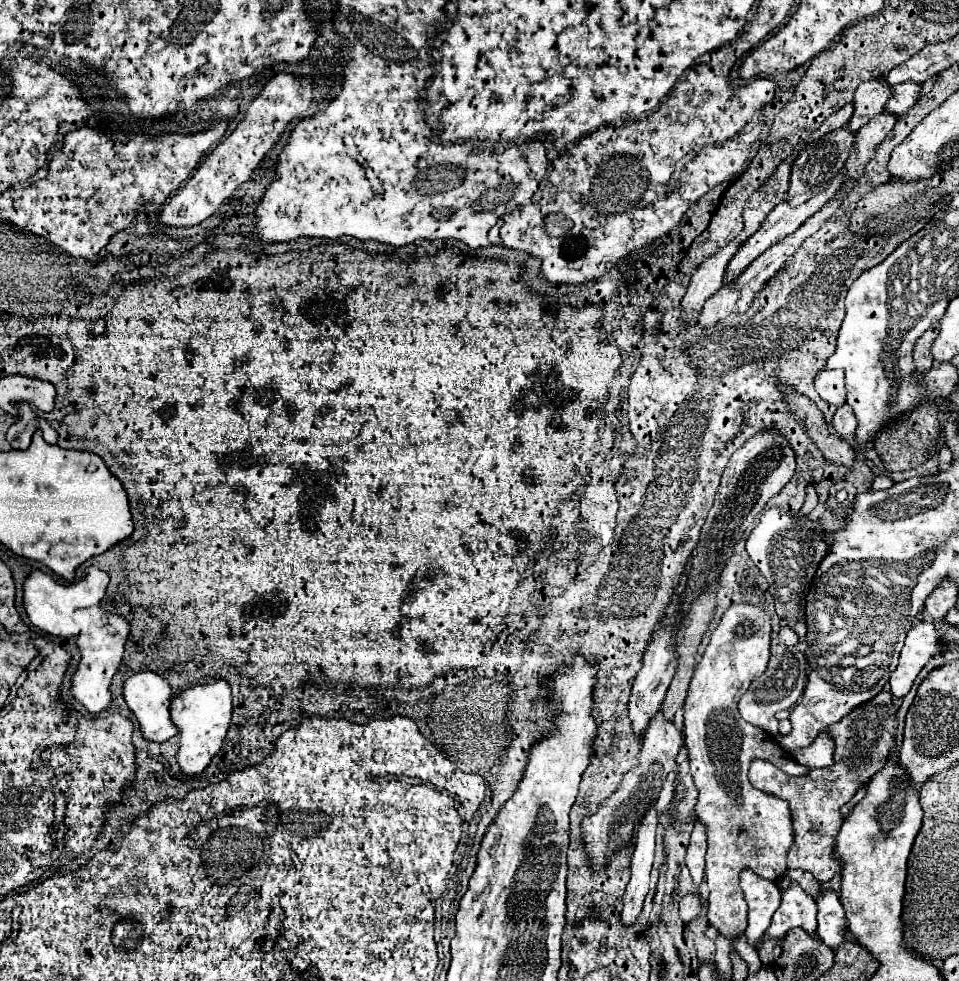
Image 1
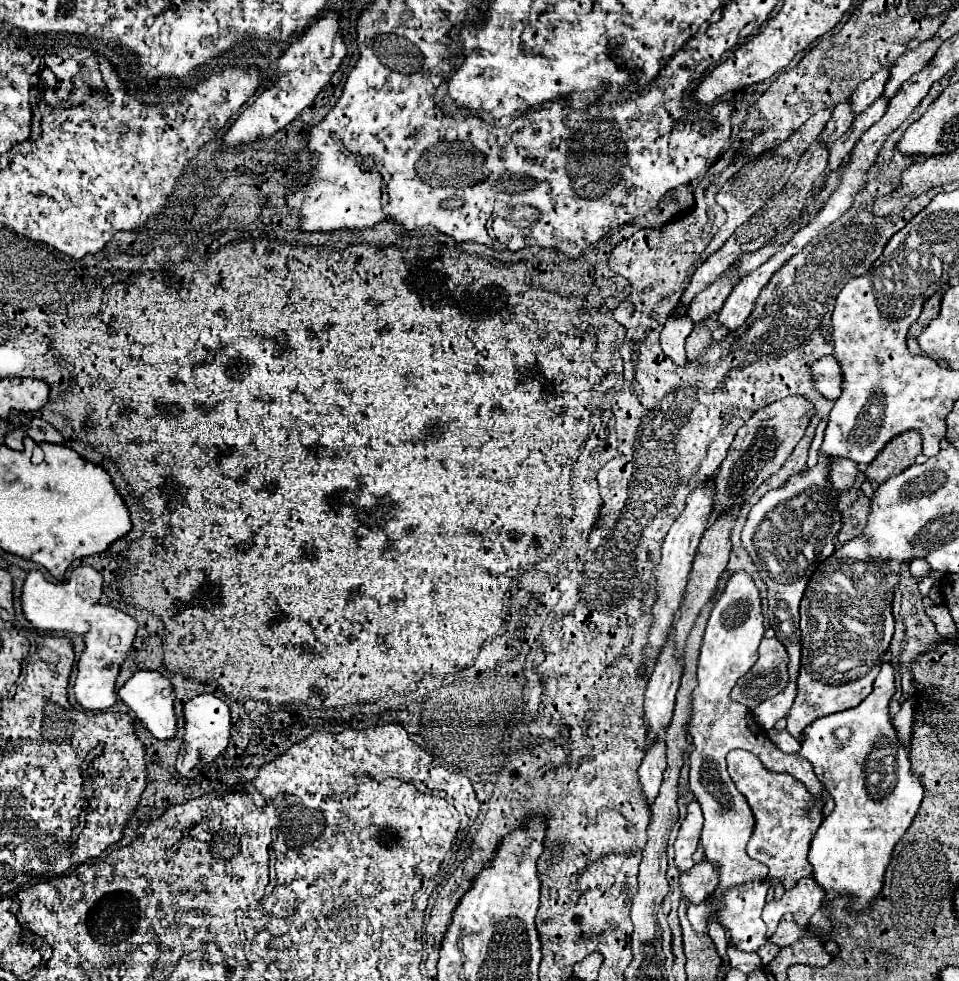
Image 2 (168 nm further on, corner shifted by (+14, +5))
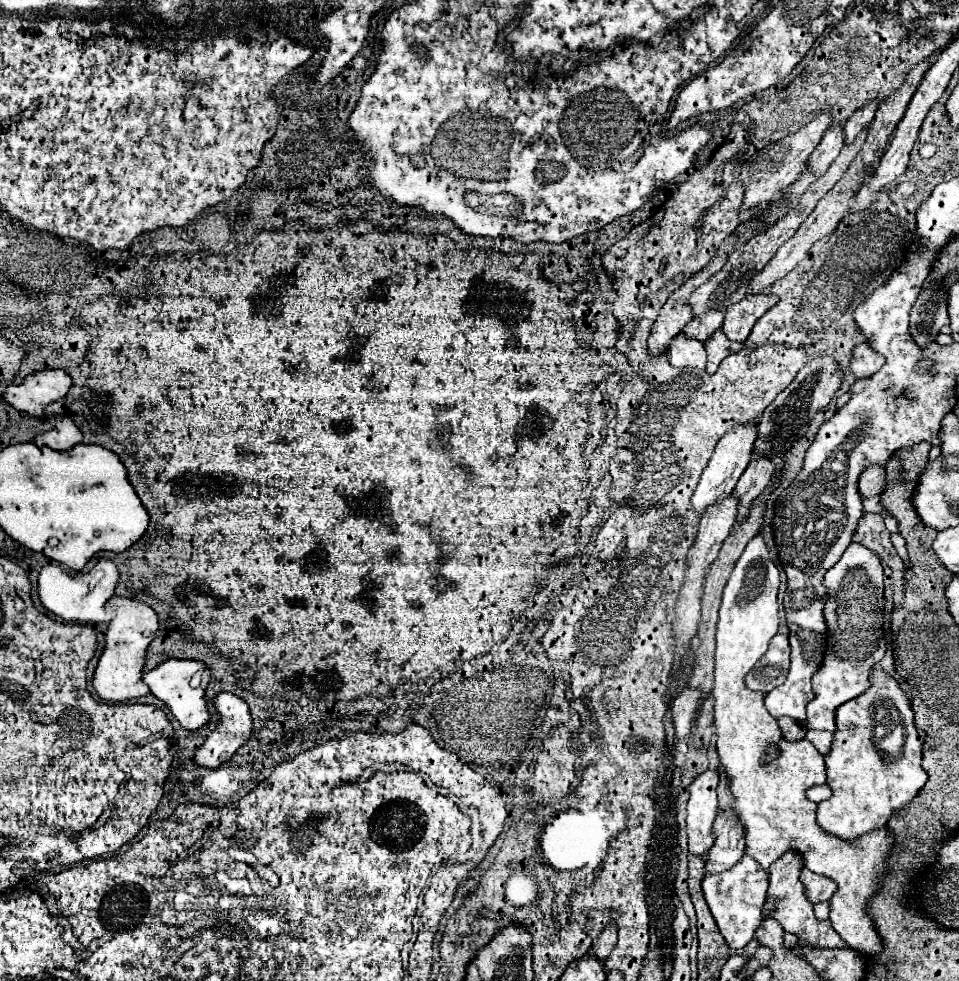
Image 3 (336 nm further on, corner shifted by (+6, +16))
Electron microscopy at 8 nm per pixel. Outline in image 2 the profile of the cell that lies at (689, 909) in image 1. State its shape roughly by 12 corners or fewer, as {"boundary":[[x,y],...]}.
{"boundary":[[712,863],[680,875],[682,897],[702,903],[716,887]]}

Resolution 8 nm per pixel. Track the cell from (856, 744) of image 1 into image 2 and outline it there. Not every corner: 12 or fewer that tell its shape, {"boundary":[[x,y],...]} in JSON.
{"boundary":[[744,749],[728,773],[756,817],[748,855],[784,889],[806,855],[824,799]]}

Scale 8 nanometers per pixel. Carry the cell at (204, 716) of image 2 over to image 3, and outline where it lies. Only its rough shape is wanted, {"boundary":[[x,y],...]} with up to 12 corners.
{"boundary":[[220,692],[220,722],[196,752],[196,764],[218,768],[252,734],[248,704]]}

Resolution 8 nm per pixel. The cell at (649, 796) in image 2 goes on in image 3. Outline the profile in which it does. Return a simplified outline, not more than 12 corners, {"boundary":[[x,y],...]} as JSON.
{"boundary":[[686,688],[672,702],[676,740],[690,734],[700,690]]}

